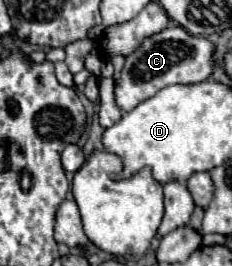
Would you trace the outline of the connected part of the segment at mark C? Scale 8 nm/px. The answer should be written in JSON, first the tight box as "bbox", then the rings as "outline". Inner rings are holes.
{"bbox":[114,24,214,110],"outline":[[[176,24],[154,34],[152,38],[146,38],[144,44],[126,58],[120,82],[114,90],[118,108],[132,110],[140,102],[154,96],[158,90],[172,84],[196,84],[208,80],[214,70],[212,56],[214,56],[214,44],[208,38],[192,36],[188,34],[188,30]]]}

